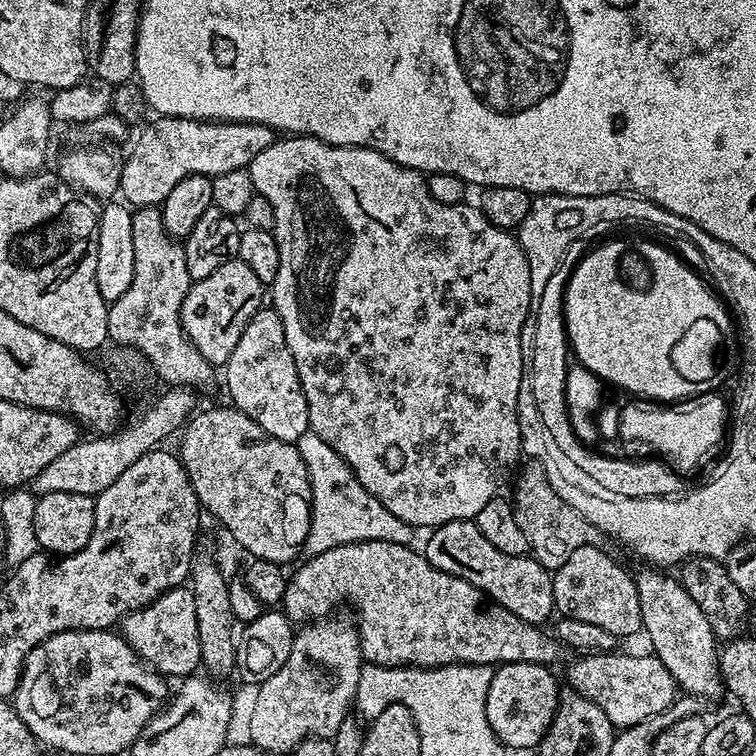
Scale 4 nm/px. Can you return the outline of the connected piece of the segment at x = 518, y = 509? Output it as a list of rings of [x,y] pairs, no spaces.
[[[527,459],[521,465],[513,486],[511,502],[515,510],[515,521],[526,534],[529,549],[544,568],[560,568],[574,550],[586,544],[598,546],[603,543],[601,532],[582,518],[568,502],[562,501],[540,460]]]

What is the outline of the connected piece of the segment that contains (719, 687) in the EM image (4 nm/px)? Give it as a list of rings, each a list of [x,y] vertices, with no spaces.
[[[644,566],[640,573],[635,573],[638,606],[642,606],[642,629],[650,634],[655,656],[662,666],[666,666],[666,670],[670,670],[681,693],[715,701],[715,696],[725,695],[726,692],[724,679],[720,676],[716,635],[710,630],[710,622],[706,622],[706,614],[702,614],[698,602],[690,598],[675,575],[667,576],[664,572],[667,571]]]

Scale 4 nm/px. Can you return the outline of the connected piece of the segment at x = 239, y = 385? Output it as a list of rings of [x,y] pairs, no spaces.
[[[270,306],[260,307],[250,318],[228,363],[222,368],[222,380],[228,387],[231,407],[254,418],[266,434],[287,444],[295,444],[308,427],[306,394],[298,378],[298,366],[294,366],[294,354],[286,346],[286,330],[282,330],[282,318]]]

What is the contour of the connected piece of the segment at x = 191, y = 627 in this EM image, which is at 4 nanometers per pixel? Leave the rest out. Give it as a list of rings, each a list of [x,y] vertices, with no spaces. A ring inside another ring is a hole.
[[[191,587],[172,588],[154,603],[124,617],[122,635],[124,641],[165,678],[187,678],[201,667],[198,614],[194,610]]]

